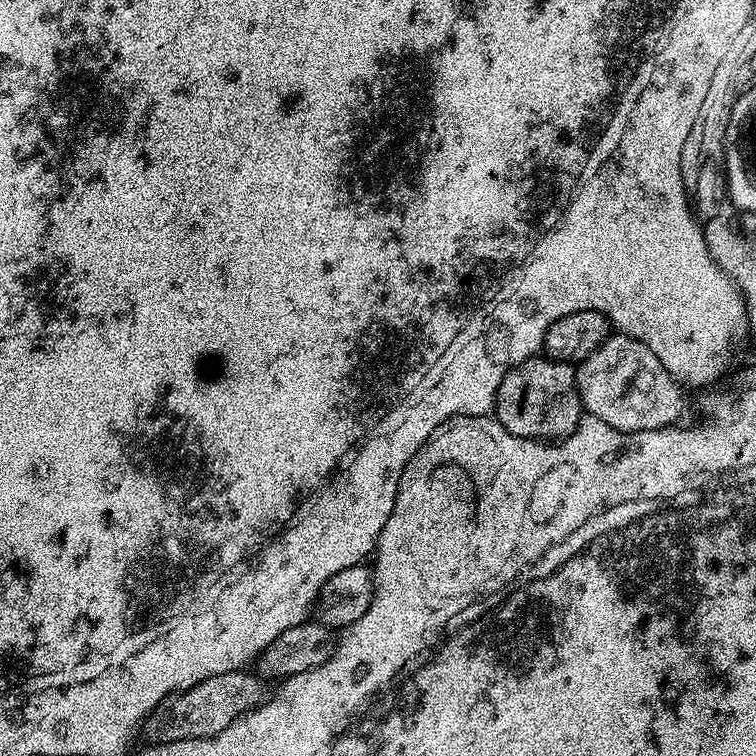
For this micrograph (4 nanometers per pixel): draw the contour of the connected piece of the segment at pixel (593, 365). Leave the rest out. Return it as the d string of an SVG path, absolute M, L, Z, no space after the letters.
M623 334L609 336L606 342L602 342L602 346L598 346L598 350L594 350L594 354L579 361L576 368L576 385L580 391L583 411L606 422L619 432L649 432L670 428L679 421L676 419L684 412L685 389L673 380L672 373L664 361L654 358L654 350L650 350L648 345Z

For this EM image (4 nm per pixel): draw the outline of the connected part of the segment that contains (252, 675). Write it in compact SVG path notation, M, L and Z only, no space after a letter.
M241 670L214 674L198 686L187 688L185 692L175 693L164 701L142 725L143 735L149 736L149 741L157 744L169 744L179 740L205 740L214 734L222 734L230 722L234 722L242 714L264 703L266 691L265 681L255 671Z

